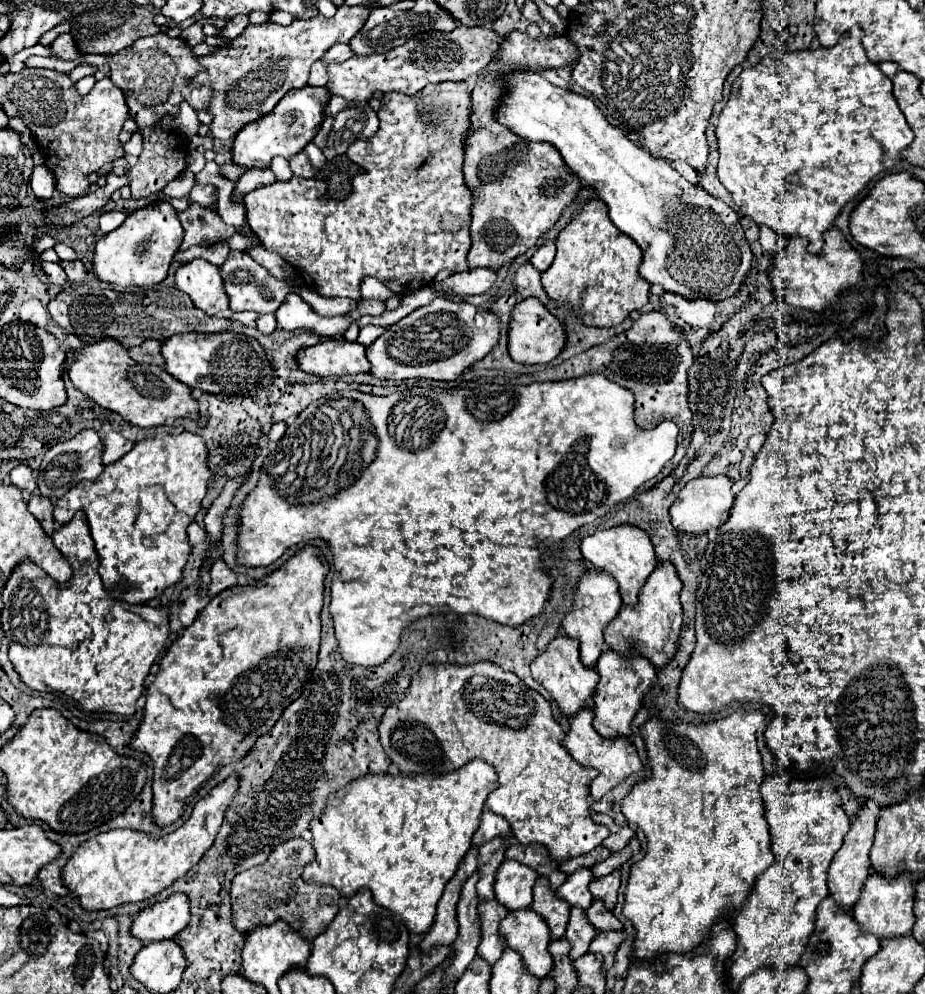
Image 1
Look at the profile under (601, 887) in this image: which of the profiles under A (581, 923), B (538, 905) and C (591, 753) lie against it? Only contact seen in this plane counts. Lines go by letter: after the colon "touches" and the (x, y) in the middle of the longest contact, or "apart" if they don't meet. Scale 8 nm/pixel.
A: apart
B: apart
C: apart

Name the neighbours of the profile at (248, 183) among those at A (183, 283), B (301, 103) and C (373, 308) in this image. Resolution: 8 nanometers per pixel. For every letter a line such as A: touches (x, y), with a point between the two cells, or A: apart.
A: apart
B: touches (259, 168)
C: apart

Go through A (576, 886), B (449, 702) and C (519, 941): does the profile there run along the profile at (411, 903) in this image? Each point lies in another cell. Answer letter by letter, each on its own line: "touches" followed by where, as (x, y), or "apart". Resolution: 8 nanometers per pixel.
A: apart
B: touches (458, 769)
C: apart

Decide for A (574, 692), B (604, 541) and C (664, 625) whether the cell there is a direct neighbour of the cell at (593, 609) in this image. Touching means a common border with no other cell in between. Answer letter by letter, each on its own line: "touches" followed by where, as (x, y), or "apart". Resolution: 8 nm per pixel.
A: touches (578, 650)
B: touches (613, 579)
C: touches (609, 624)

